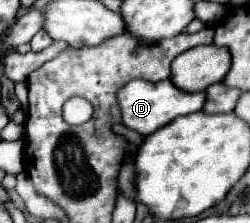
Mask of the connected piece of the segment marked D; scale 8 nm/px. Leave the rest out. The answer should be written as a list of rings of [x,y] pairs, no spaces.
[[[131,80],[117,92],[119,108],[121,108],[121,122],[125,128],[139,132],[141,136],[153,134],[161,126],[169,124],[177,116],[187,116],[193,112],[199,112],[205,102],[205,92],[183,92],[175,88],[169,80],[163,82],[147,82],[147,80]]]

